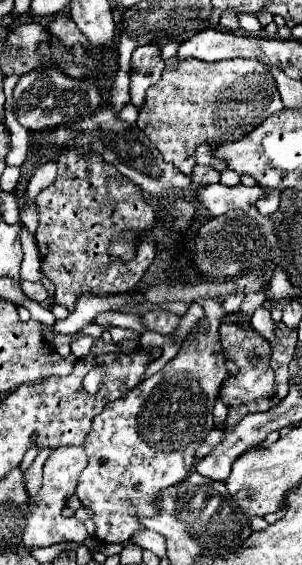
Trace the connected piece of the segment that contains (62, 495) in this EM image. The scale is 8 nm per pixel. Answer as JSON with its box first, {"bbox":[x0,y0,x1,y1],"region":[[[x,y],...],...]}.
{"bbox":[22,447,88,547],"region":[[[56,447],[52,455],[48,457],[44,465],[44,479],[42,487],[36,497],[28,497],[28,517],[26,517],[26,529],[22,535],[24,547],[48,547],[64,541],[74,541],[74,543],[84,543],[88,537],[88,531],[82,521],[76,517],[64,517],[62,509],[68,505],[68,499],[76,491],[76,481],[80,473],[84,471],[84,465],[88,465],[88,457],[84,453],[84,447]]]}

